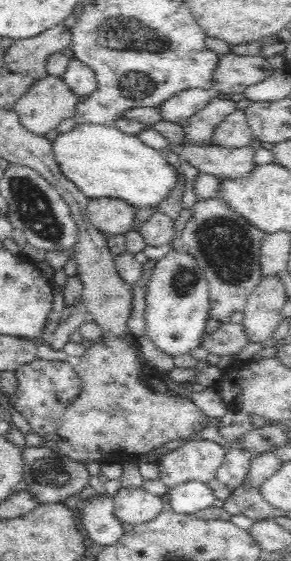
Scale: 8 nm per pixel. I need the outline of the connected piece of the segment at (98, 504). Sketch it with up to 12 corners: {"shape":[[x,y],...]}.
{"shape":[[109,495],[85,502],[88,539],[113,545],[126,532]]}

